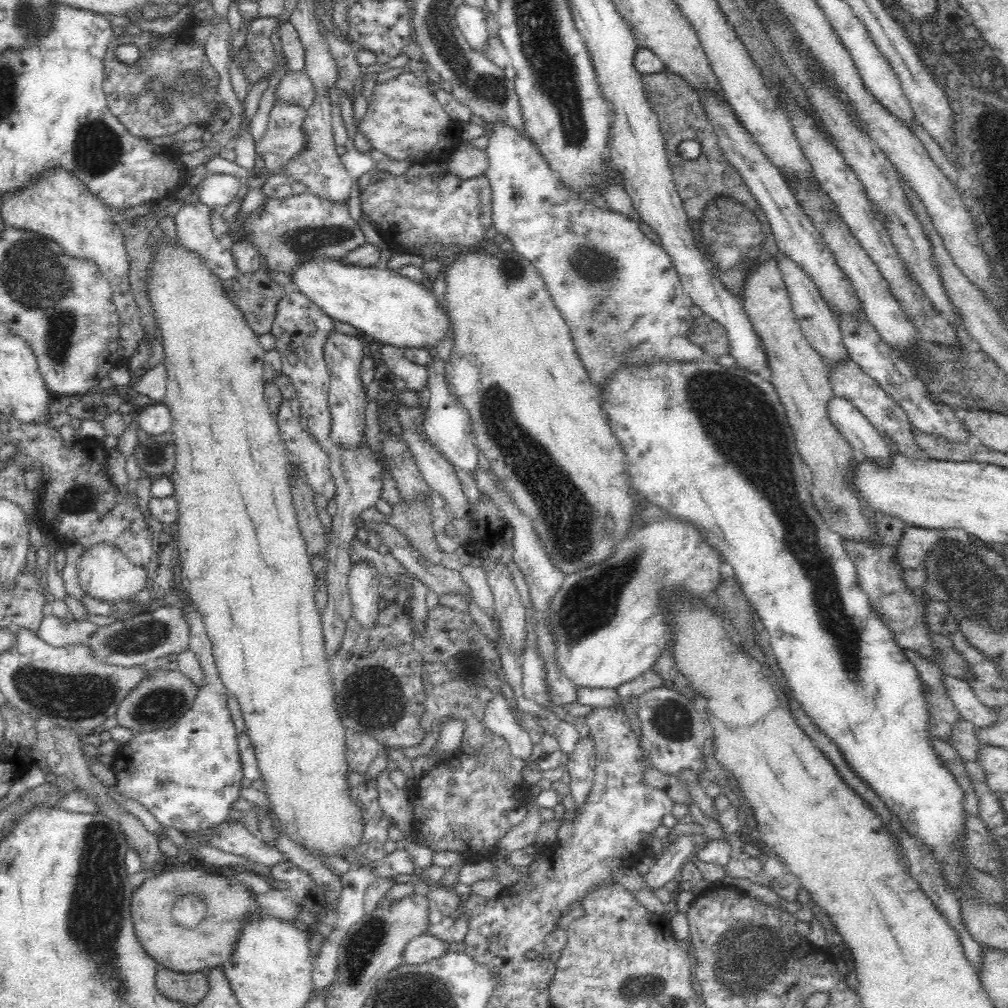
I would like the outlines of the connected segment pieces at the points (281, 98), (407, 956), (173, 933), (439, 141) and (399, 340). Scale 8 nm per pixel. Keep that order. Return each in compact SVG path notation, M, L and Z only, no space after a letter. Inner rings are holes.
M289 69L274 88L274 102L287 102L307 109L313 101L314 87L302 70Z
M428 935L416 936L412 940L408 940L400 956L402 957L402 965L420 965L432 958L440 958L446 949L448 944L442 942L442 940Z
M185 867L182 871L168 871L160 872L152 876L148 876L146 880L139 886L135 887L130 898L131 920L134 924L134 931L140 945L146 951L146 954L152 958L158 964L158 972L156 974L156 986L158 990L171 1001L180 1001L184 1005L193 1007L203 996L206 996L208 990L208 976L205 973L206 970L214 968L214 966L221 966L230 958L230 953L238 942L238 934L240 934L240 928L242 928L242 921L248 920L252 914L256 912L262 912L262 909L256 907L256 901L254 897L247 891L245 886L242 886L237 878L229 878L228 876L220 876L218 871L208 871L200 867Z
M411 71L402 72L386 84L376 86L360 127L372 148L381 150L394 160L407 158L412 161L415 156L429 156L431 160L442 159L449 149L461 143L461 124L444 110L440 101L430 93L426 82L416 78Z
M316 258L294 268L290 276L292 288L302 291L330 318L346 322L381 343L401 349L427 349L438 347L446 338L452 341L450 317L434 291L400 275L398 270L380 270L375 265L346 266L339 259Z

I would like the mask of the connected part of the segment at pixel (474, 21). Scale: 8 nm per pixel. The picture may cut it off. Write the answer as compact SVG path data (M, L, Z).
M462 2L456 8L456 23L462 34L468 39L470 46L482 53L488 29L486 29L486 16L480 9Z

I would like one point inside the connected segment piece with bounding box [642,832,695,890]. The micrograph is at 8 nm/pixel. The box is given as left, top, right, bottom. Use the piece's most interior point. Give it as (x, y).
(675, 854)

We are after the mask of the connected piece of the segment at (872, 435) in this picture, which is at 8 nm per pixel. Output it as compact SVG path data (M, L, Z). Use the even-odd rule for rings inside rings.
M834 396L828 404L828 416L852 446L856 462L864 460L880 466L889 466L893 462L890 440L885 439L849 400Z

